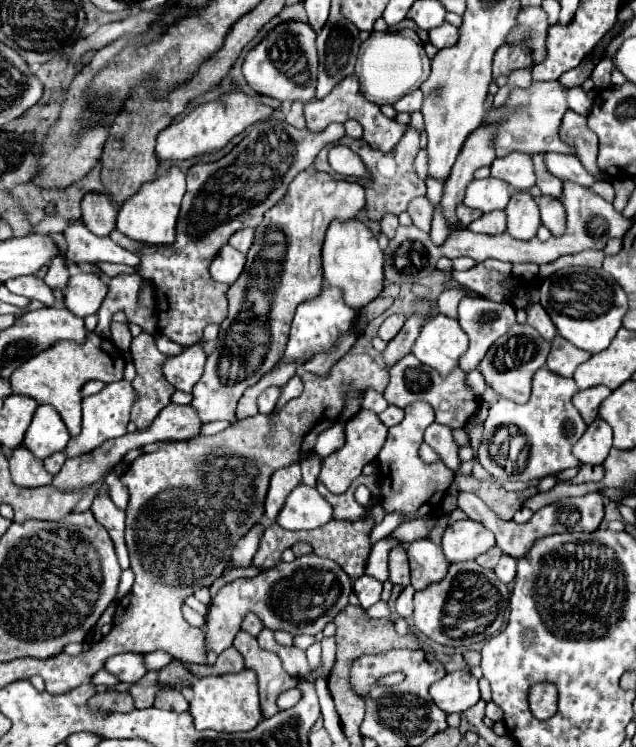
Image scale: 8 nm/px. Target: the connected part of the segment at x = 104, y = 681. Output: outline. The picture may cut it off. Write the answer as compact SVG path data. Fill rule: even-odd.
M102 669L102 671L98 671L98 673L92 677L92 683L94 683L94 685L106 685L106 687L112 687L112 685L118 685L120 681L116 681L106 669Z

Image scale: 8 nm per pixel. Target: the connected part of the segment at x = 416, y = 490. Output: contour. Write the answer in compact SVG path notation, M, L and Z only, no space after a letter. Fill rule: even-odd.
M416 401L404 409L402 423L388 429L388 439L378 455L378 483L382 489L382 507L386 513L402 513L406 519L422 517L432 505L438 505L454 481L454 473L446 471L444 463L424 463L418 457L418 447L426 427L434 421L434 411L428 403ZM426 509L426 511L424 511Z

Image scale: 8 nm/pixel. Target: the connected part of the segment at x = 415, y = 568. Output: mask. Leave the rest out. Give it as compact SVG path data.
M418 539L408 547L408 561L412 571L412 587L416 591L444 579L450 563L444 559L442 547L430 539Z

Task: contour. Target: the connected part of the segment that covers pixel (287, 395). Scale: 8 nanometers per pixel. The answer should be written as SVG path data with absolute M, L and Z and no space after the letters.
M294 375L284 387L280 387L280 399L278 399L278 407L282 407L284 403L288 403L290 399L298 397L302 393L302 379L298 375Z

